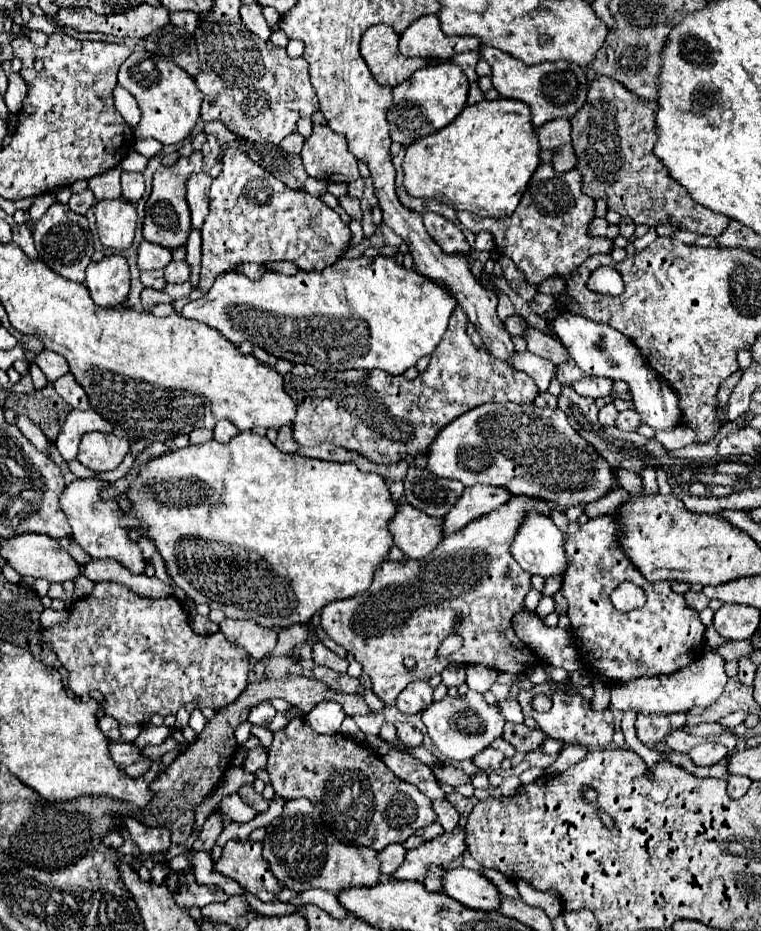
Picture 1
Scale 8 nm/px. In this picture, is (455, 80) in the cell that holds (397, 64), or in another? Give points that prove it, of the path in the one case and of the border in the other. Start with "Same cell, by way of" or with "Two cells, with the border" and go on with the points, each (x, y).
Two cells, with the border (394, 88), (407, 81), (415, 71), (423, 67), (439, 64), (441, 61)

